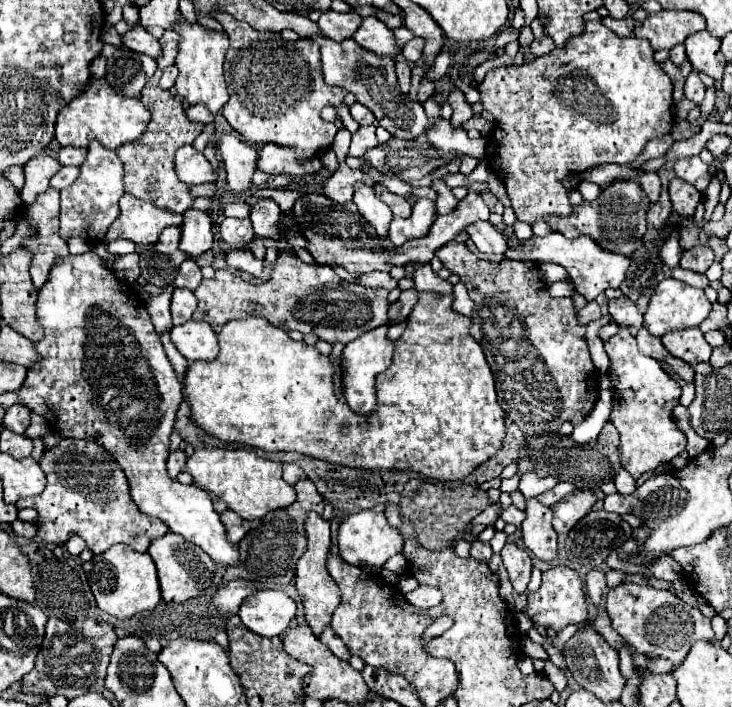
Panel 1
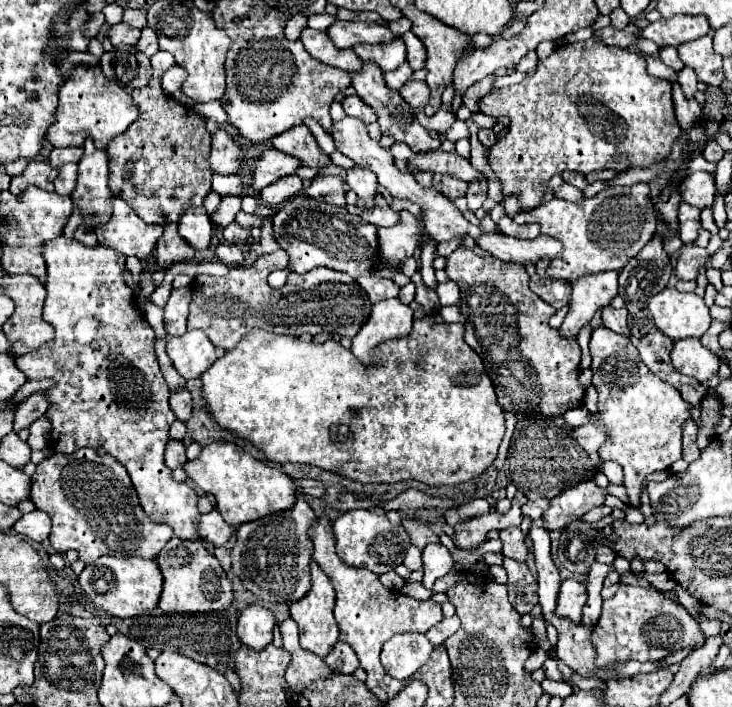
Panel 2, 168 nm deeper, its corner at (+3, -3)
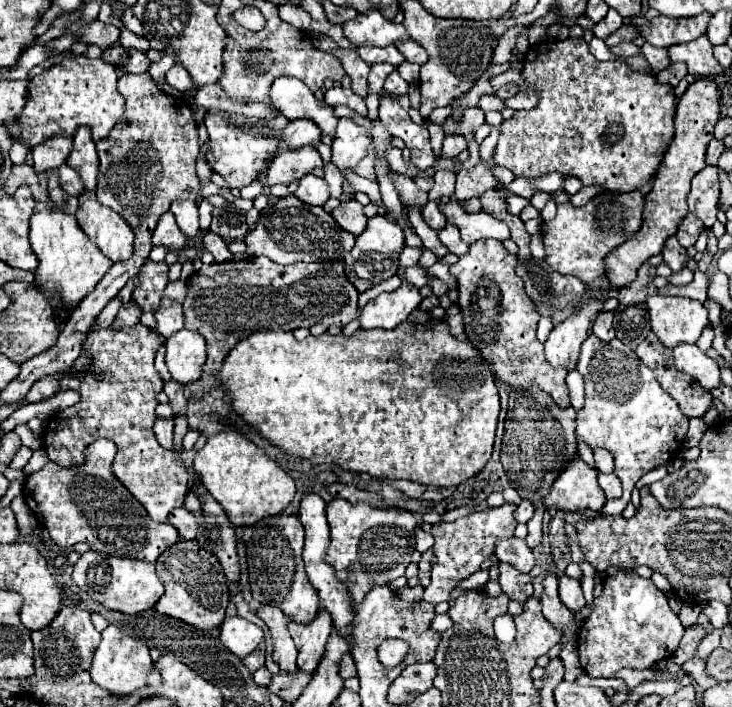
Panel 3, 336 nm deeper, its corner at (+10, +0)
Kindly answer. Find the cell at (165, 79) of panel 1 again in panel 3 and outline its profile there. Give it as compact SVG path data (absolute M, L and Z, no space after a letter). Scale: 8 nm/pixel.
M175 64L175 66L167 72L165 80L169 82L171 88L175 88L175 90L179 90L179 92L185 92L185 90L193 88L193 80L189 78L189 72L187 72L181 64Z

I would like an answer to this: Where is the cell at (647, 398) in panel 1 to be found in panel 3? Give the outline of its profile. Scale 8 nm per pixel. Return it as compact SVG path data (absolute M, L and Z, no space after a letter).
M589 334L581 346L577 370L585 378L585 404L577 412L575 434L591 450L605 448L613 454L615 476L623 484L623 494L621 498L607 500L603 512L617 516L631 502L635 482L649 470L671 462L679 454L689 418L661 388L639 356L617 338L603 342L595 334Z

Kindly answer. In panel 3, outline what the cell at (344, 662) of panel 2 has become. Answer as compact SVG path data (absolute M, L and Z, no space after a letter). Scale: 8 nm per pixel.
M343 654L341 658L341 664L339 664L339 676L345 680L345 678L351 678L351 676L357 676L357 670L355 670L355 662L351 658L351 654Z

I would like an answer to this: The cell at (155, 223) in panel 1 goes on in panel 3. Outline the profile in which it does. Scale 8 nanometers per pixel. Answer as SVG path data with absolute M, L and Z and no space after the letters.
M83 192L79 196L79 210L75 218L89 240L97 244L103 254L113 258L113 262L123 262L133 254L135 234L131 226L125 218L121 218L121 214L103 206L93 192Z

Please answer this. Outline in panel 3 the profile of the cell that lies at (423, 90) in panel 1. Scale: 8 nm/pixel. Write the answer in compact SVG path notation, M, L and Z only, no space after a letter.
M393 70L393 72L387 76L387 80L385 80L385 90L387 90L389 94L403 96L403 94L407 94L407 88L409 88L409 84L399 76L397 70Z

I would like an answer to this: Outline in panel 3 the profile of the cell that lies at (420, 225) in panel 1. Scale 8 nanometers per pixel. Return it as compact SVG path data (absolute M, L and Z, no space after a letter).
M377 214L369 218L365 232L357 236L355 248L349 254L345 254L345 274L349 282L353 282L353 286L359 292L365 292L371 286L391 278L397 272L399 254L403 248L405 248L405 232L397 222L389 220L387 214Z

